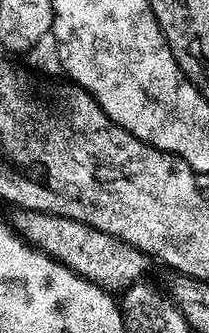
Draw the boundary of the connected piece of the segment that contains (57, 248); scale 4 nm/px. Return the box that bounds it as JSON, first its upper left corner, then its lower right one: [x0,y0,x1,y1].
[22,212,149,291]

